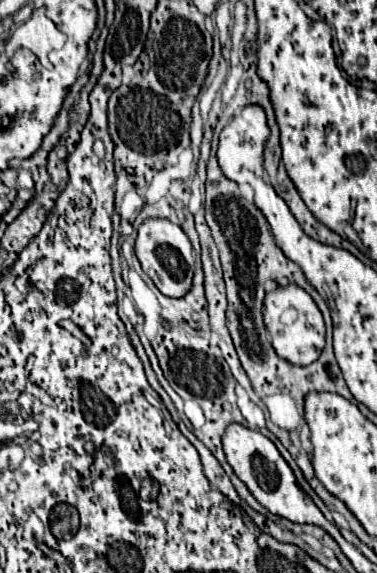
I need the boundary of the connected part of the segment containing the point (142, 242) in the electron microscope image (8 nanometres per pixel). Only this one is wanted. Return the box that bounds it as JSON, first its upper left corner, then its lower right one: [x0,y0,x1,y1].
[136,219,194,299]

